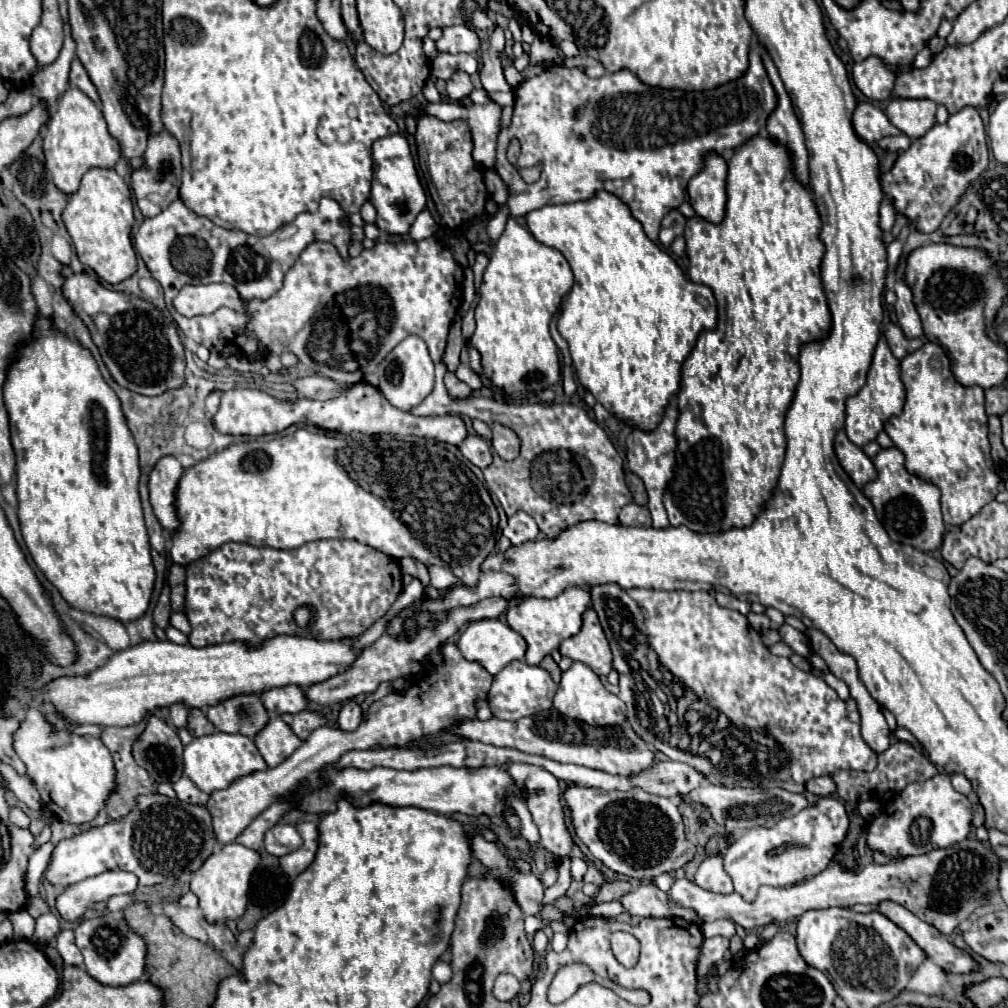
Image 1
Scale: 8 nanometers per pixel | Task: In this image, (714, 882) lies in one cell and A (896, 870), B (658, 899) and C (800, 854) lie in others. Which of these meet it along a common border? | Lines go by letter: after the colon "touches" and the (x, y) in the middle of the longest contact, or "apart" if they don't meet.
A: touches (711, 891)
B: apart
C: touches (726, 872)

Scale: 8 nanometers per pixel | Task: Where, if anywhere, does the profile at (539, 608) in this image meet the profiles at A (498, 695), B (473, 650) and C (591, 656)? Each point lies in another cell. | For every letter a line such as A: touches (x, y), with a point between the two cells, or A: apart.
A: touches (530, 664)
B: touches (520, 635)
C: touches (578, 630)

